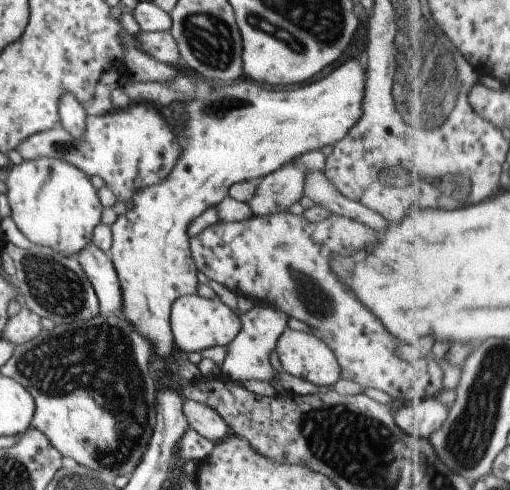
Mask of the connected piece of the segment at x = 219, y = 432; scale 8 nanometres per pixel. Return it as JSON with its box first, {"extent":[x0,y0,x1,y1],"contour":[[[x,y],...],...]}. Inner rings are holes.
{"extent":[182,400,232,444],"contour":[[[185,400],[182,410],[190,428],[214,444],[225,441],[232,433],[225,420],[205,404]]]}

